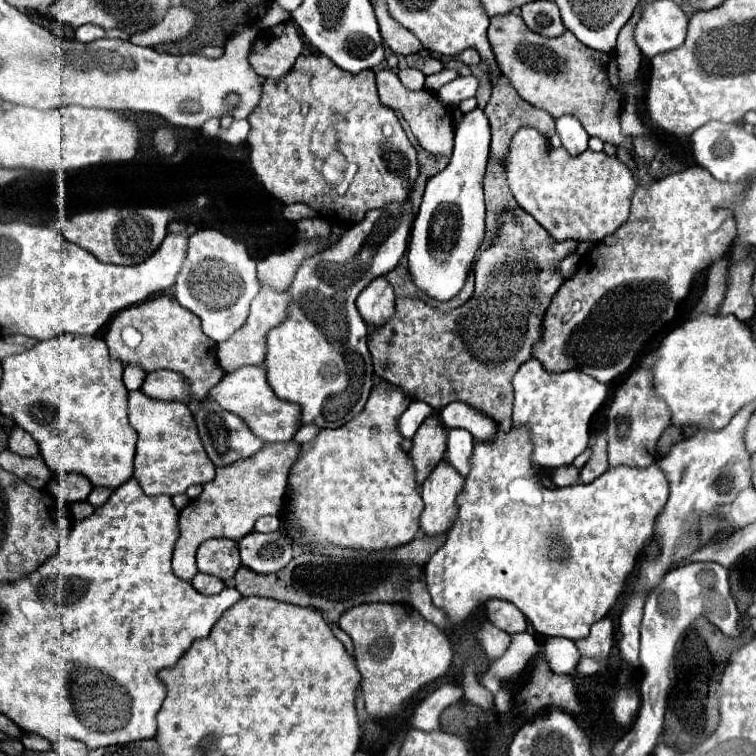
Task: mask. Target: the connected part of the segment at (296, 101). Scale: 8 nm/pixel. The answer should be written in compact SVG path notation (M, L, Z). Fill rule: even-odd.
M299 56L291 72L281 80L267 78L263 82L261 102L249 116L249 124L251 166L261 184L283 204L309 204L319 216L335 224L359 222L367 210L407 200L419 174L417 152L407 140L395 112L381 104L373 70L351 74L337 68L327 56Z

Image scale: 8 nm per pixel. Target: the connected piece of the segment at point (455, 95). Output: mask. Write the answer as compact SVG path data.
M465 76L465 78L455 78L453 82L445 84L441 90L439 90L439 100L449 108L457 108L457 104L465 98L471 98L475 96L475 90L477 90L477 78L475 76Z

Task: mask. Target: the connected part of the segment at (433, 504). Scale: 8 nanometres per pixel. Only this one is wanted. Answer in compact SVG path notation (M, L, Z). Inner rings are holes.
M441 460L433 468L421 486L425 510L419 526L423 534L435 536L451 528L457 516L457 496L461 494L463 484L465 478L453 466L449 466L447 460Z

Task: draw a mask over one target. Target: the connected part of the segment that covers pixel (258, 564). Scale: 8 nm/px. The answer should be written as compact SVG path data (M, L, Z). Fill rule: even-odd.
M251 532L239 540L239 552L241 562L249 570L261 574L279 572L293 558L291 540L281 532L269 532L269 534Z

